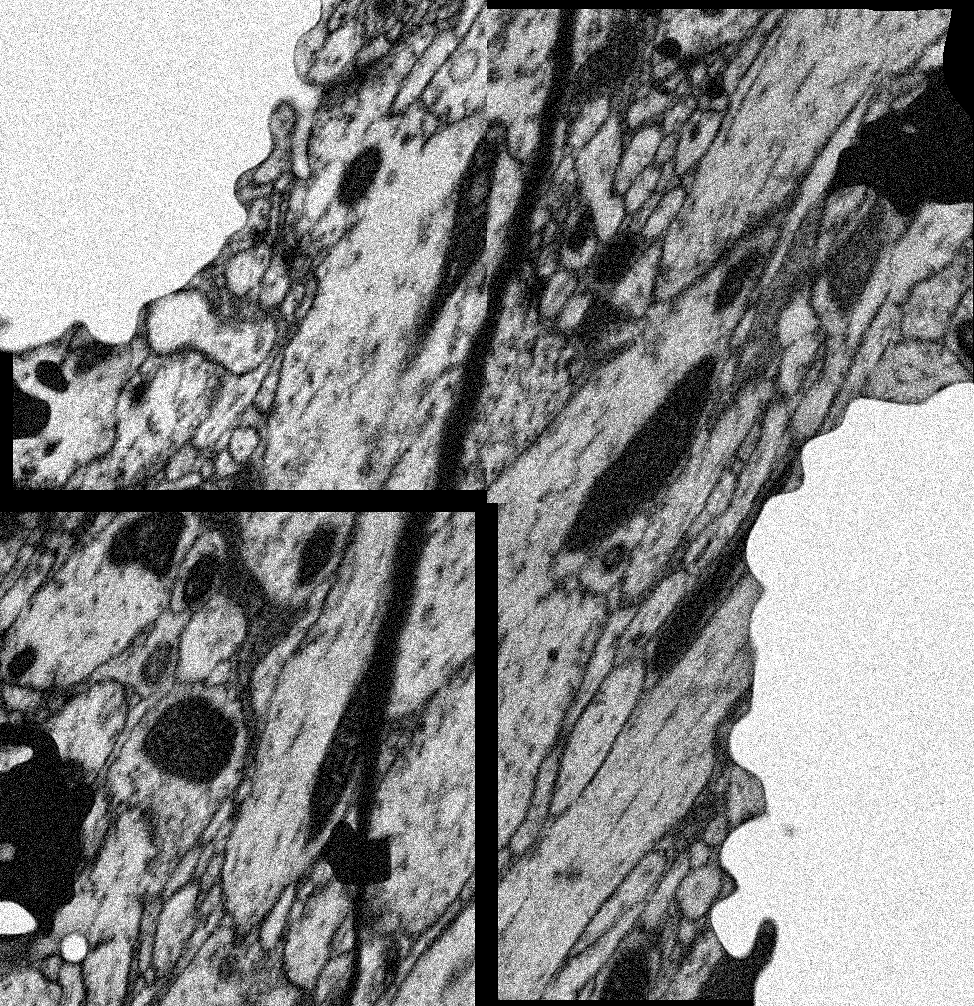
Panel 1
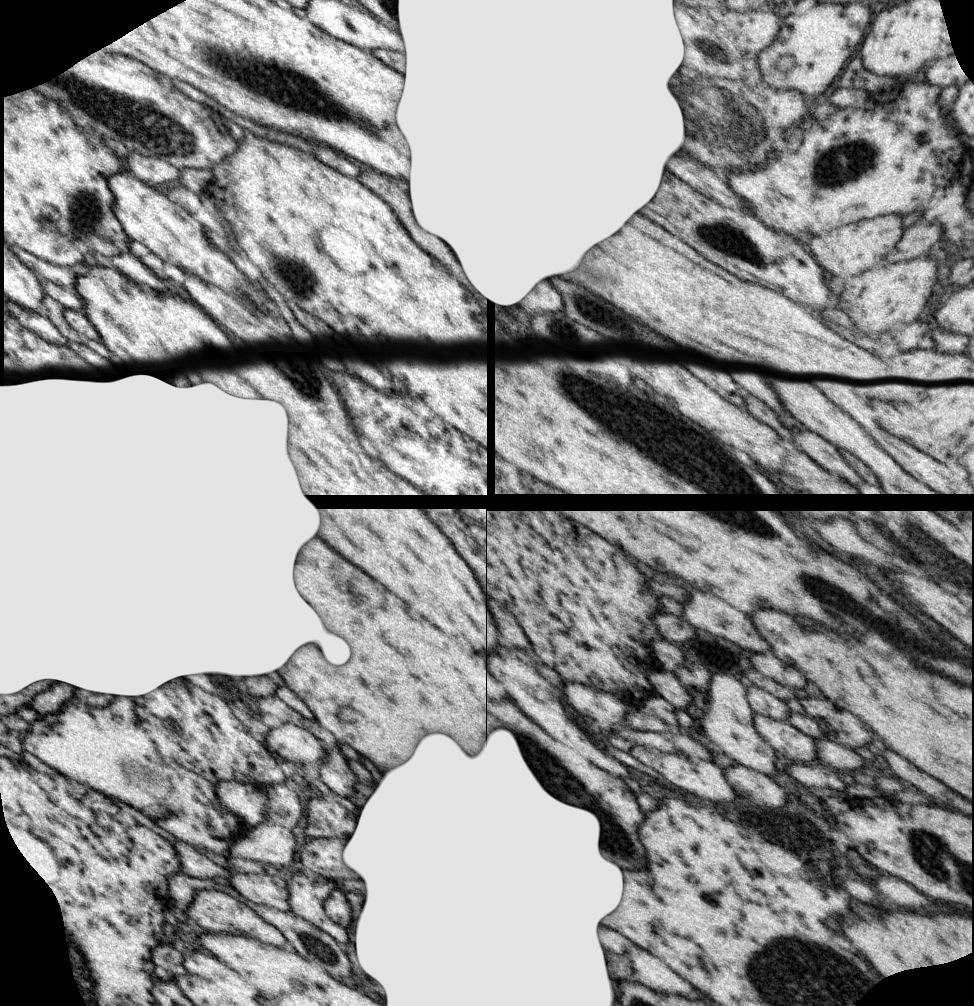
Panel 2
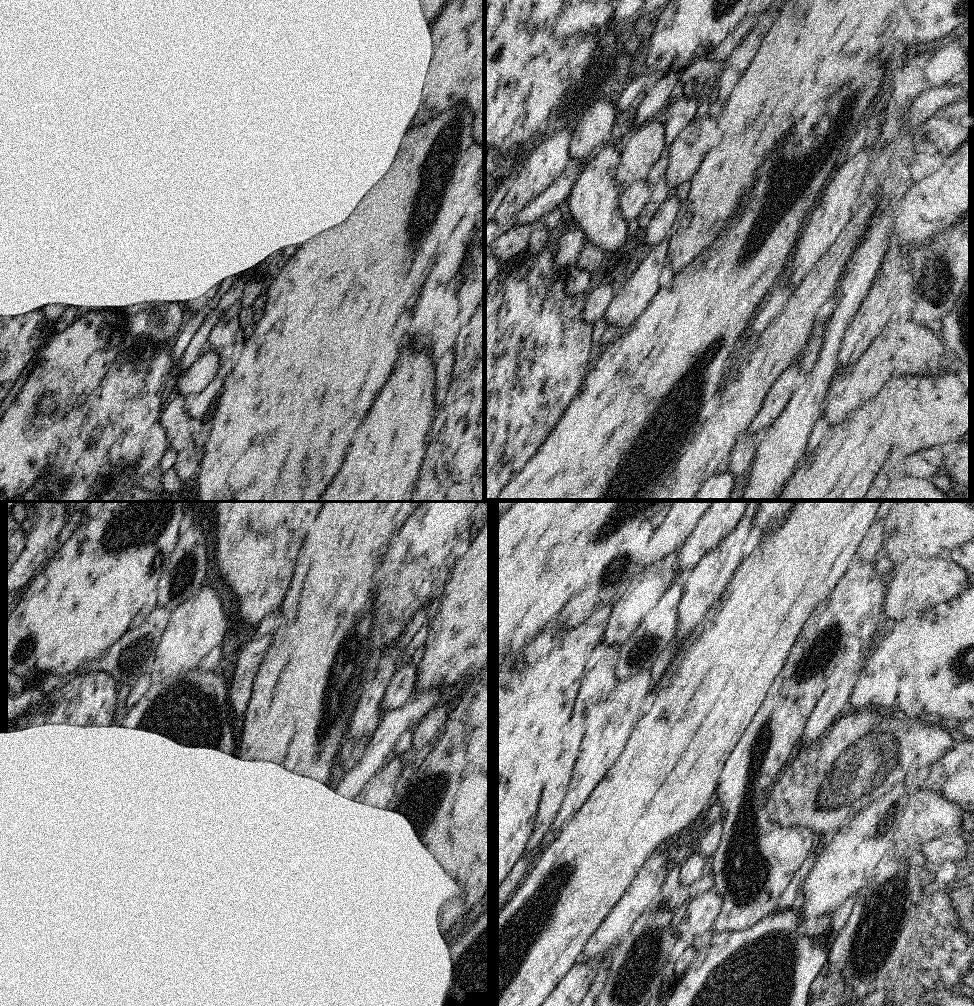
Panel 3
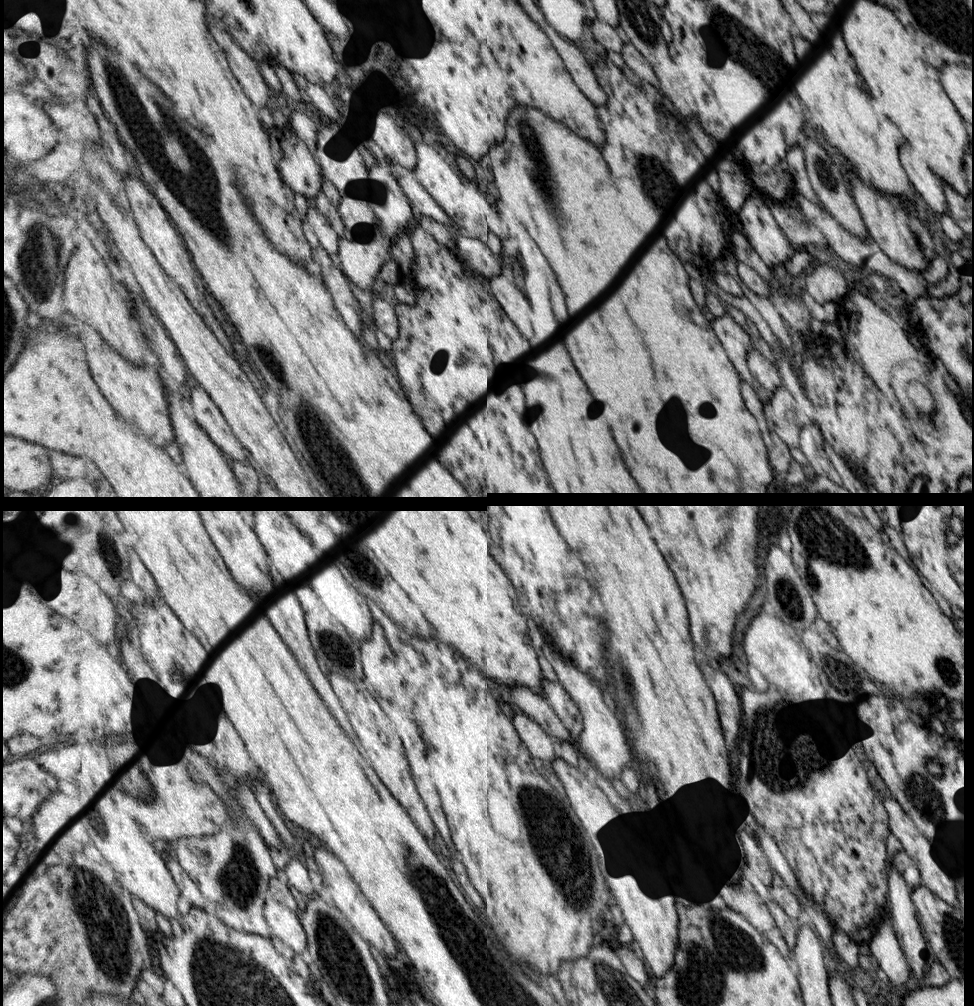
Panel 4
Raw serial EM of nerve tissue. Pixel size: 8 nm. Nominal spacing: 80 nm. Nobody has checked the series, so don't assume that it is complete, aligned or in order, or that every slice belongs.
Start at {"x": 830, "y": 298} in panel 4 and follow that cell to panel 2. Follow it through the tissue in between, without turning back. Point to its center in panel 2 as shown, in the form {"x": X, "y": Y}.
{"x": 269, "y": 842}

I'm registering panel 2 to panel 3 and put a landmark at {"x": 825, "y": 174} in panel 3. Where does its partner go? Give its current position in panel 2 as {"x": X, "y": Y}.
{"x": 936, "y": 635}

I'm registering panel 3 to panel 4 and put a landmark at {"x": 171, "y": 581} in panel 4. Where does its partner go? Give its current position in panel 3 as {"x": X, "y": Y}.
{"x": 825, "y": 562}

